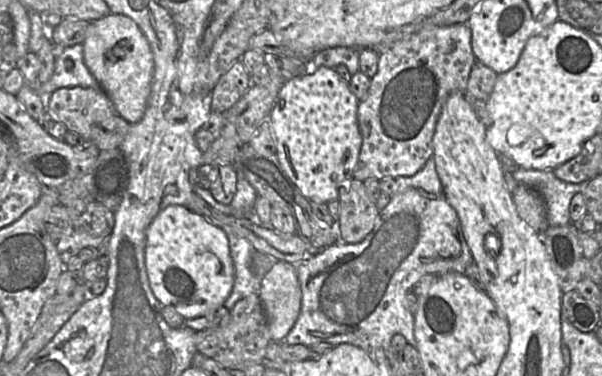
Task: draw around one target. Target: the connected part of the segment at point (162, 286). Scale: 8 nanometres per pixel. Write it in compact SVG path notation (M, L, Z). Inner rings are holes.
M183 205L162 209L146 229L145 265L149 284L162 305L172 306L185 319L202 316L223 305L232 291L235 268L230 255L229 241L220 227Z

